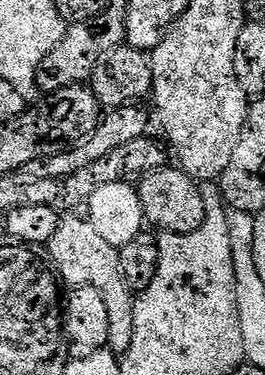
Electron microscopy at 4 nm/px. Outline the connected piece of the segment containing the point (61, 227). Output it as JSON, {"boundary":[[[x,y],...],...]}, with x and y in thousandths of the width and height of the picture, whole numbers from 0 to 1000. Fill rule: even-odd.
{"boundary":[[[245,573],[226,581],[204,632],[177,651],[185,685],[200,693],[211,736],[234,752],[291,771],[355,771],[396,800],[396,856],[411,864],[411,891],[392,917],[426,936],[468,936],[494,925],[502,891],[506,784],[472,755],[453,717],[453,672],[419,648],[396,645],[374,616],[306,573]]]}

